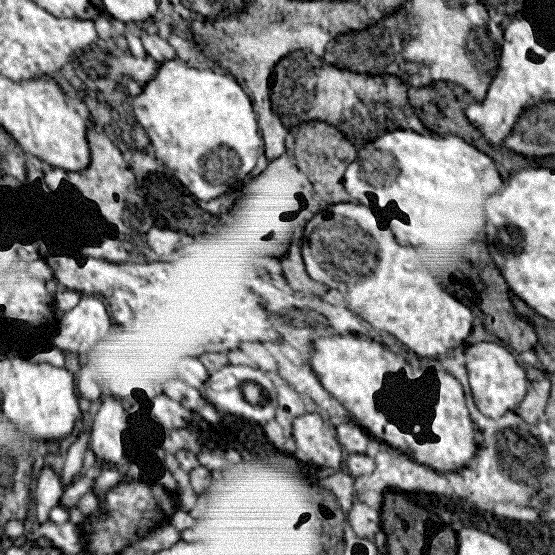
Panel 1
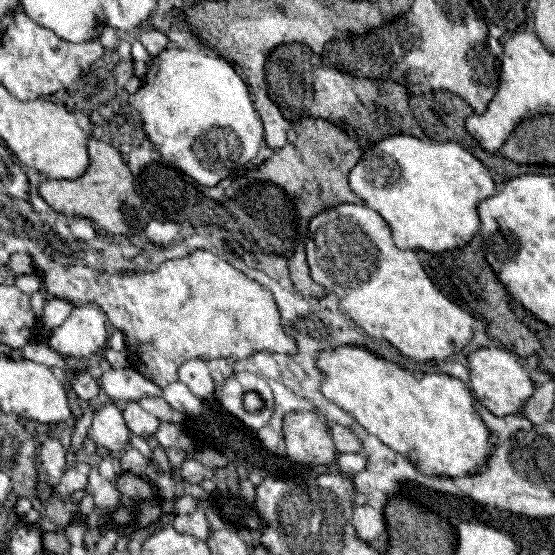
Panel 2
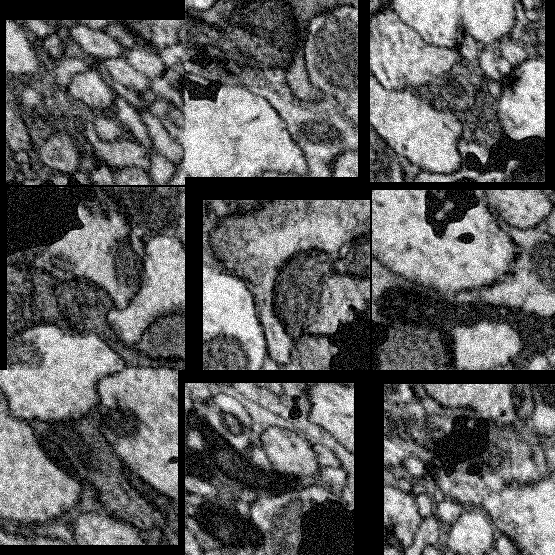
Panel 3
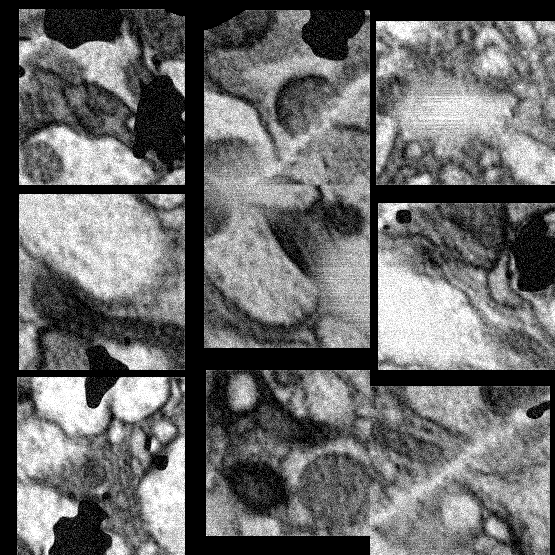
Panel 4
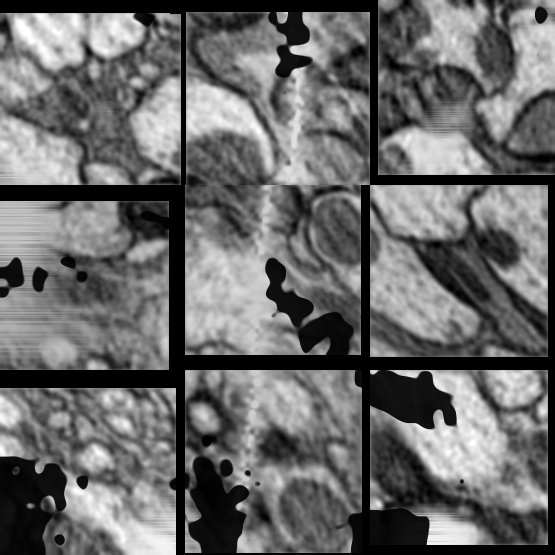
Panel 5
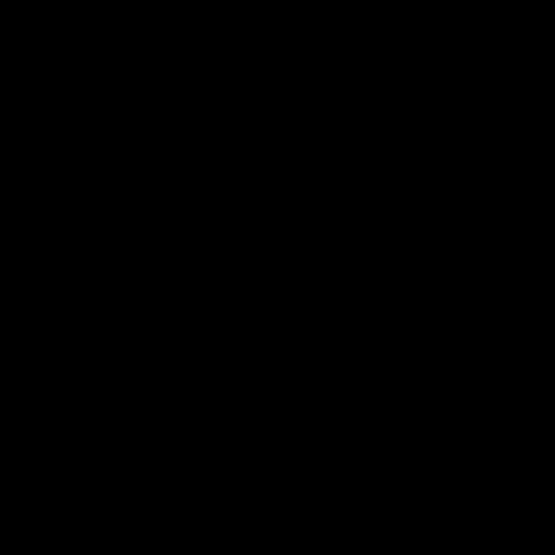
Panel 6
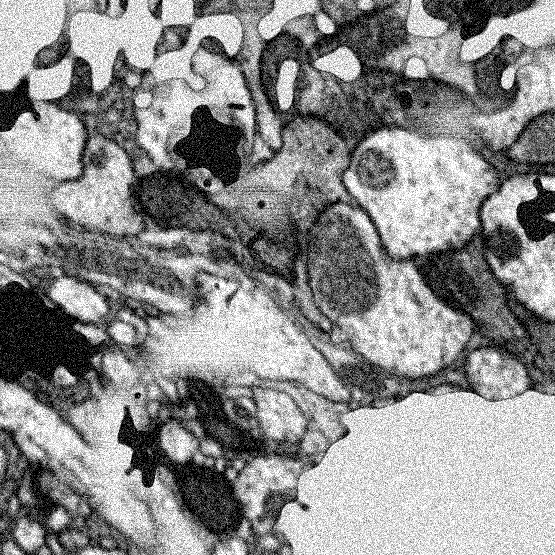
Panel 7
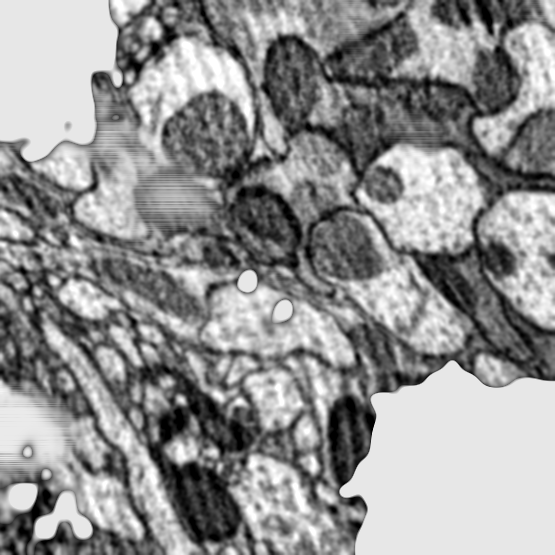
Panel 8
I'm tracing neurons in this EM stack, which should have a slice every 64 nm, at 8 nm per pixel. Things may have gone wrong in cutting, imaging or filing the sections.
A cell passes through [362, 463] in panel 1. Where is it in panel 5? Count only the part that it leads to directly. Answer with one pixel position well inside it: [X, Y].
[339, 456]

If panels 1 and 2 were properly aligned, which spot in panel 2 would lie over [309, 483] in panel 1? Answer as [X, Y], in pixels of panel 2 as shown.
[307, 485]

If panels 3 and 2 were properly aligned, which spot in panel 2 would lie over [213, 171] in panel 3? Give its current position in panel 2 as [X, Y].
[217, 344]

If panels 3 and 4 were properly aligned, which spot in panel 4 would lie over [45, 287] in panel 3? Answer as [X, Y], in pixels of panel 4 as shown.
[52, 87]

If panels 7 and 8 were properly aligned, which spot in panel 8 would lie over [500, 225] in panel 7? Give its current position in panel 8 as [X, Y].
[493, 240]

